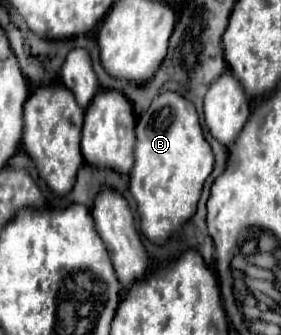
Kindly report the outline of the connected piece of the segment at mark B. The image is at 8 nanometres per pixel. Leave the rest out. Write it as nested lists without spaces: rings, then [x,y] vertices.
[[[162,93],[158,95],[150,109],[138,117],[136,125],[136,149],[134,149],[134,167],[130,173],[130,193],[138,205],[140,213],[140,229],[142,233],[156,245],[166,243],[176,233],[182,231],[184,223],[196,213],[196,205],[204,187],[204,181],[214,169],[214,153],[204,139],[198,113],[194,105],[180,97],[178,93]]]

